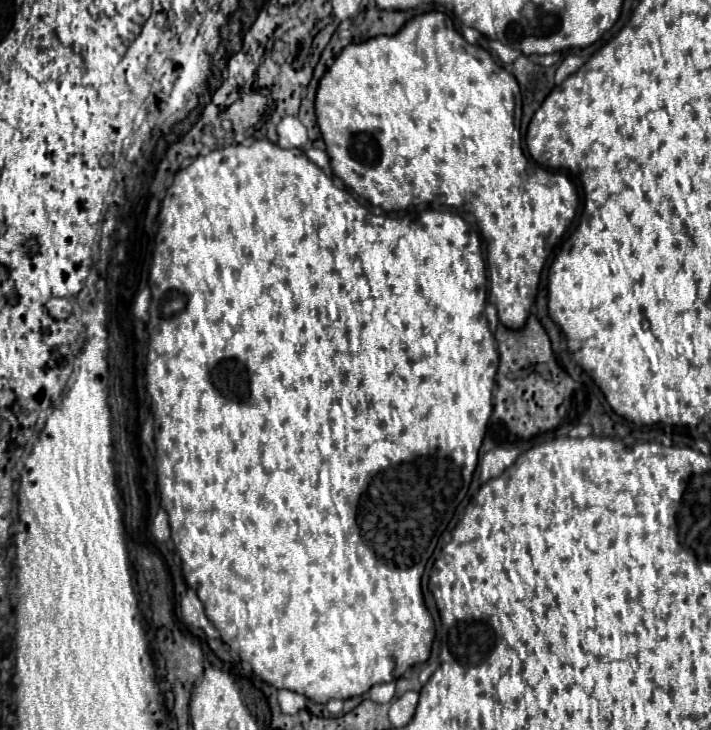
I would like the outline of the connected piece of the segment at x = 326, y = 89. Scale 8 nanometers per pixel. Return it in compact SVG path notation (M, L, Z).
M430 11L406 21L400 33L378 35L344 47L322 75L316 89L316 121L326 143L330 167L356 195L386 213L410 205L446 205L470 211L486 239L490 273L488 301L496 305L506 327L522 327L536 297L542 267L558 247L576 215L578 195L566 175L550 175L538 181L528 173L528 159L514 139L516 103L520 103L516 79L496 65L492 55L466 43L446 13Z

